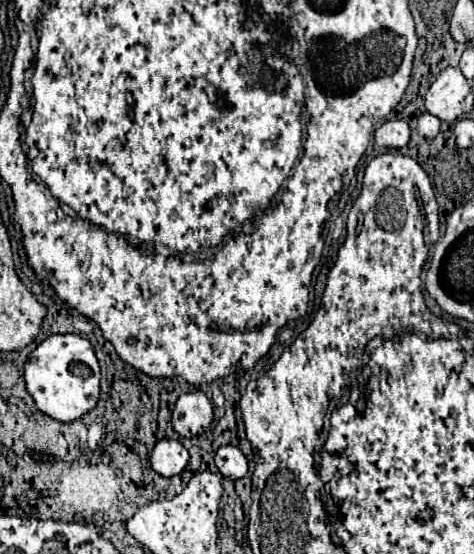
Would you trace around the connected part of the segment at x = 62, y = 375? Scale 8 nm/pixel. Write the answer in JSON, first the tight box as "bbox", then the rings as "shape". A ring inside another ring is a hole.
{"bbox":[25,335,101,423],"shape":[[[51,335],[29,355],[25,365],[25,383],[27,391],[35,399],[35,405],[41,413],[63,421],[73,423],[85,413],[93,411],[99,401],[99,379],[101,369],[93,353],[91,343],[81,335]]]}

